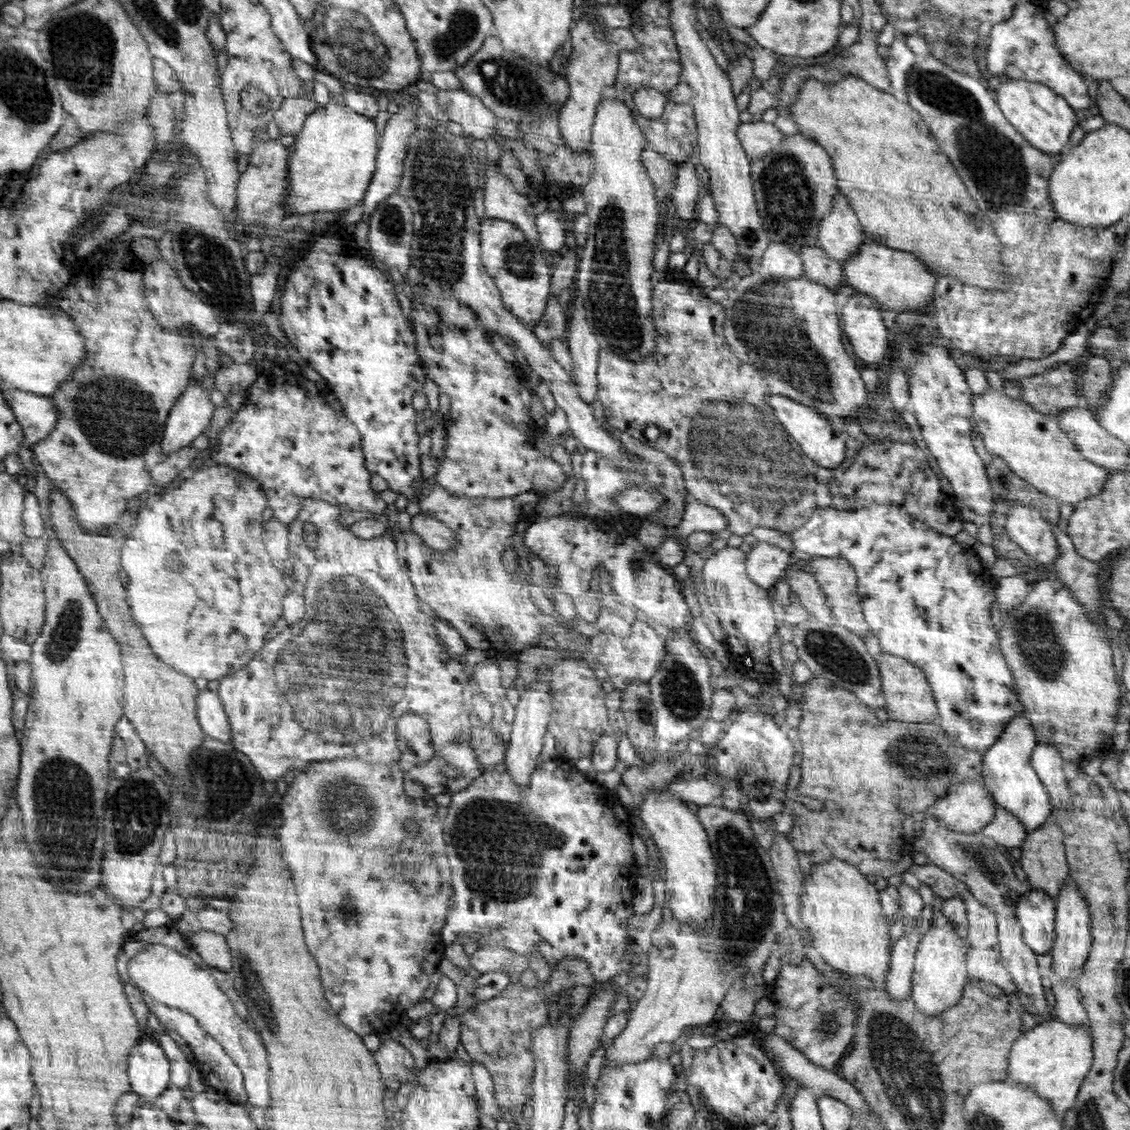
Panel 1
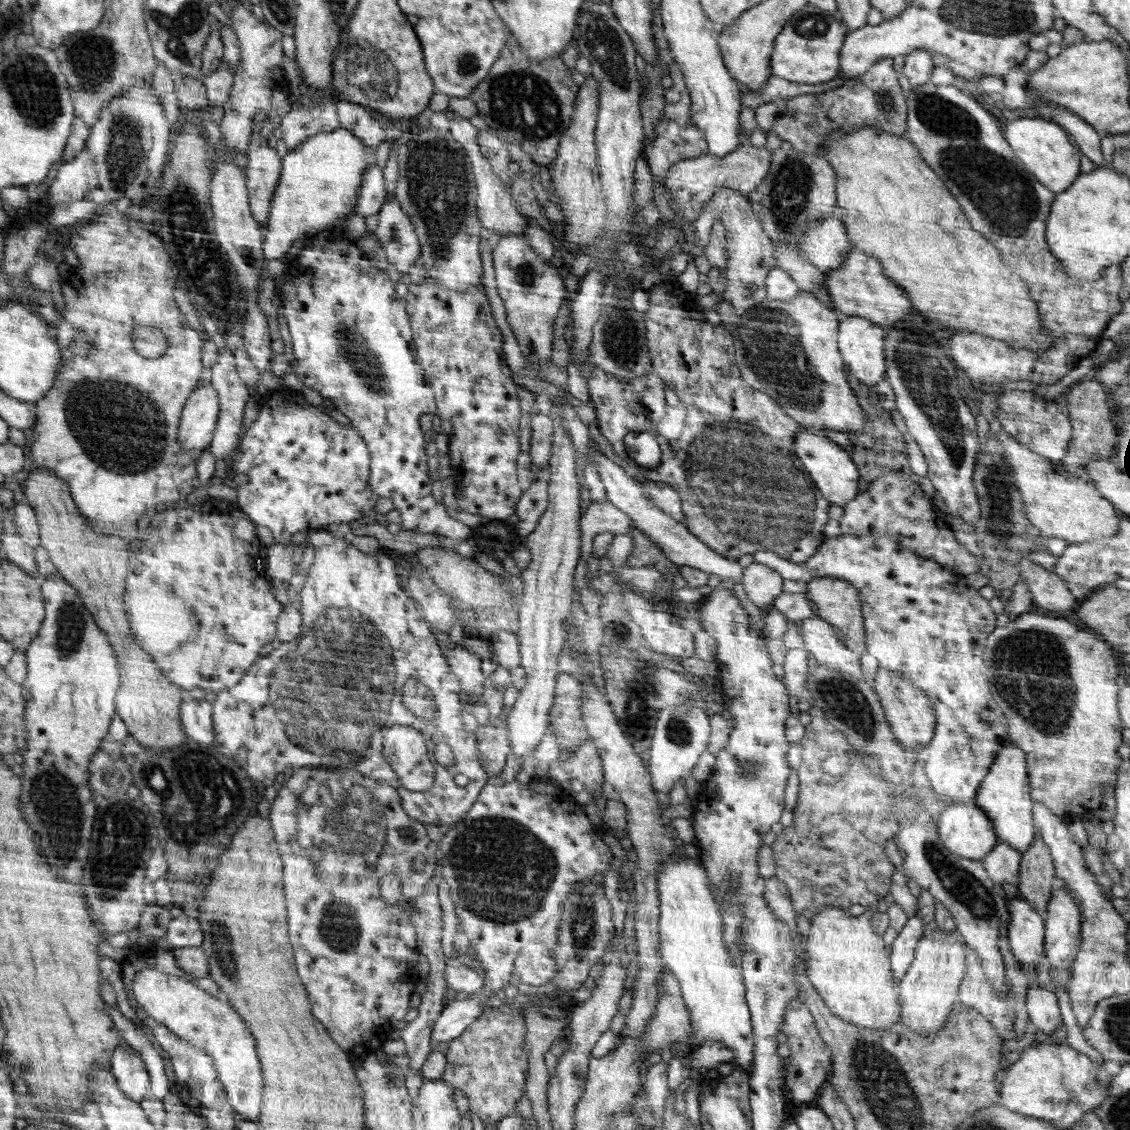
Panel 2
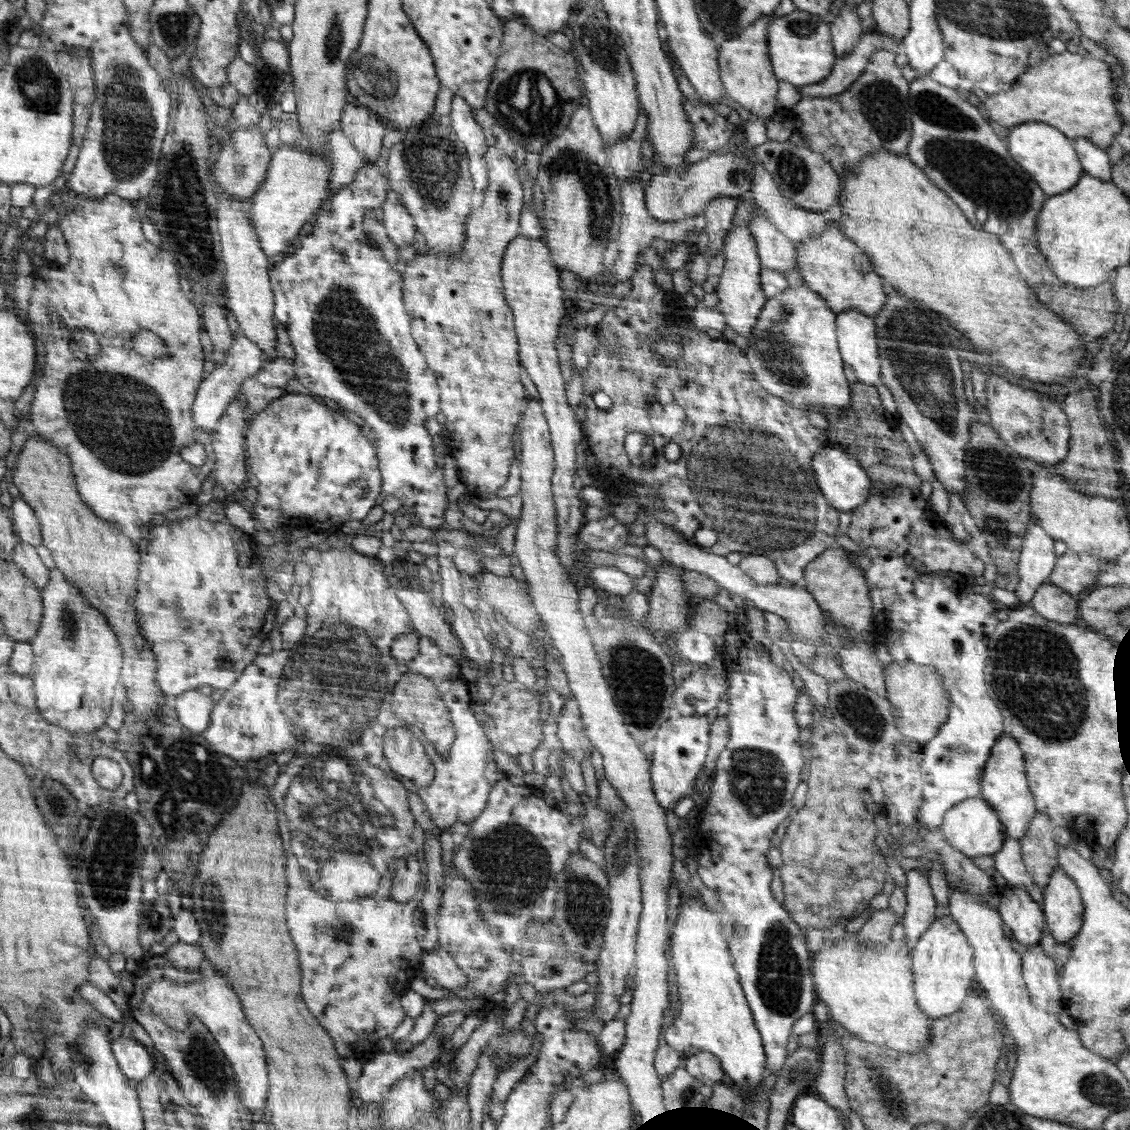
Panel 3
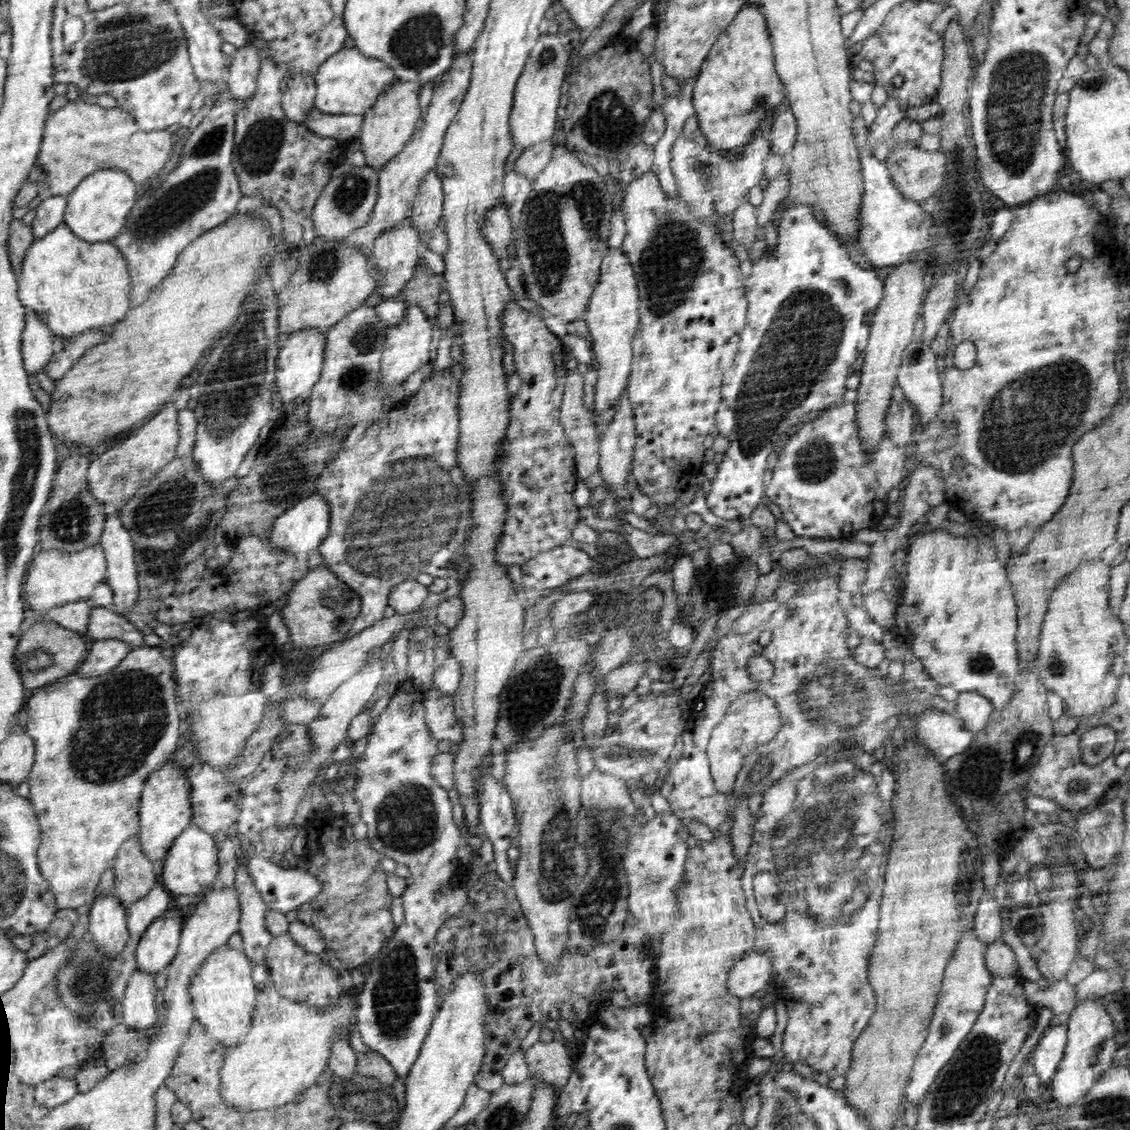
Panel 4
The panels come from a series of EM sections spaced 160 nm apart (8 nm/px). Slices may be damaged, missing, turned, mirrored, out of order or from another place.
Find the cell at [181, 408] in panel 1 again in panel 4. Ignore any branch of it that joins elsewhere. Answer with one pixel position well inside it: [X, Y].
[917, 378]

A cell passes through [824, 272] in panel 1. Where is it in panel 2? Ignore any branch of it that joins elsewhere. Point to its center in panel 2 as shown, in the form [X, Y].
[805, 274]

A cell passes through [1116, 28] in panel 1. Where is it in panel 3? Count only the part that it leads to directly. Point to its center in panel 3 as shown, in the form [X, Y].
[1074, 93]

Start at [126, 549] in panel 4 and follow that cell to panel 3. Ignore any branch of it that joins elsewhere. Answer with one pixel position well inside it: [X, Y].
[1037, 561]

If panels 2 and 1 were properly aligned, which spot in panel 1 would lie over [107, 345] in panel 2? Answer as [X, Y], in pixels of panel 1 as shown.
[105, 333]

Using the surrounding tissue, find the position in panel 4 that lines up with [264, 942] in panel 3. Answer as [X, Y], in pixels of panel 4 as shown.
[911, 951]

